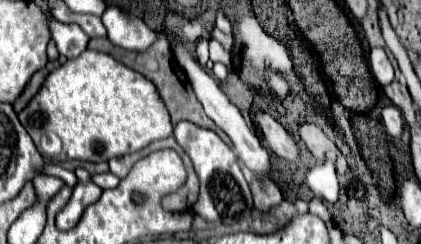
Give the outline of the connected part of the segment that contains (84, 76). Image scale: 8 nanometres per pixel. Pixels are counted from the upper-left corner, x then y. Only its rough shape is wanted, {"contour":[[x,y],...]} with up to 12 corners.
{"contour":[[110,54],[52,70],[18,118],[56,160],[172,134],[156,86]]}

